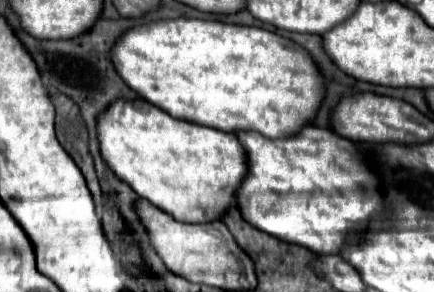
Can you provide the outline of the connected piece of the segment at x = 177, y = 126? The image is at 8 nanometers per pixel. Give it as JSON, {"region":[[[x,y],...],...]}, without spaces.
{"region":[[[116,99],[96,117],[96,137],[102,161],[112,173],[130,185],[138,197],[170,213],[176,221],[216,221],[226,207],[234,205],[234,185],[238,185],[238,177],[242,177],[242,149],[238,149],[232,133],[174,119],[144,99]]]}

